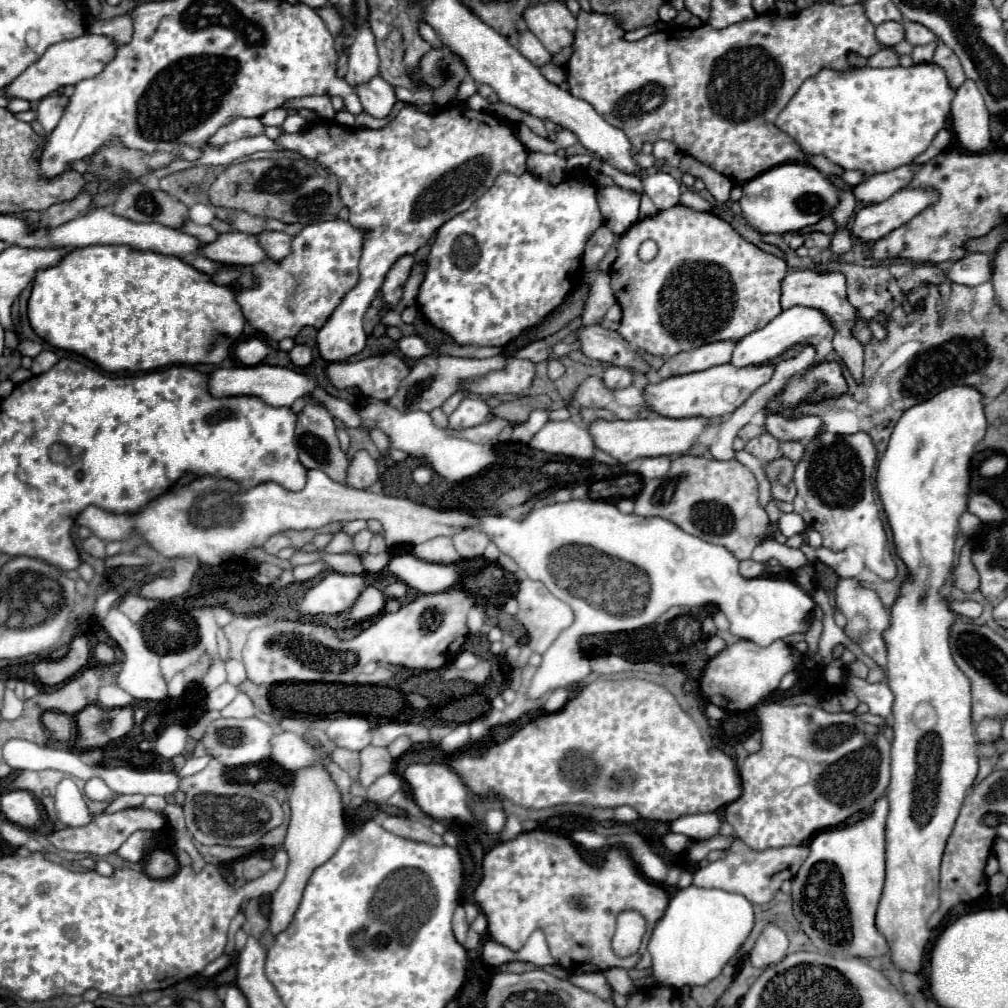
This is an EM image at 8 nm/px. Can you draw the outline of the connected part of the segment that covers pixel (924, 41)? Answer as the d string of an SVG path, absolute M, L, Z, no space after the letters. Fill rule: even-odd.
M905 21L905 31L907 31L907 41L911 45L929 45L929 43L939 43L937 35L931 33L925 25L921 23L913 23L913 21Z

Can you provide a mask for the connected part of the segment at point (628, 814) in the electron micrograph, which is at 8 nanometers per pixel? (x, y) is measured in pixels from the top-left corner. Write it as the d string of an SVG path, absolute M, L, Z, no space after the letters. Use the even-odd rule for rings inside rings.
M617 807L617 809L613 809L613 813L615 813L615 819L621 823L631 823L631 821L639 819L637 811L631 807Z

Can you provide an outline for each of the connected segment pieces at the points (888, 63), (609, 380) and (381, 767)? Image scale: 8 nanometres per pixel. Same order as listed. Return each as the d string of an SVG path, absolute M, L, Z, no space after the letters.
M883 47L879 53L869 57L871 67L897 67L899 65L899 55L895 53L893 47Z
M609 365L609 367L603 371L603 381L605 381L605 385L611 387L611 389L629 387L629 385L633 383L633 373L631 373L629 369Z
M365 747L359 753L361 761L361 771L359 771L359 783L363 787L369 787L377 777L389 773L393 769L393 759L389 757L385 747Z

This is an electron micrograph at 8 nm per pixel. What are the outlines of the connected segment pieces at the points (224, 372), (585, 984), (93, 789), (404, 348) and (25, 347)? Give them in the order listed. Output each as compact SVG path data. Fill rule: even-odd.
M255 365L255 367L231 367L231 369L219 369L215 373L211 373L211 381L209 381L209 389L211 395L215 397L231 397L231 395L251 395L251 397L259 397L261 401L265 401L271 407L291 407L297 399L303 397L313 397L317 391L319 383L305 375L305 373L297 373L289 367L273 367L273 365Z
M599 971L599 973L579 973L579 975L571 975L569 981L585 991L591 991L595 995L599 995L601 999L607 999L611 1001L611 987L605 979L605 975Z
M97 777L89 779L89 781L85 783L83 791L85 791L85 795L87 795L91 801L111 801L111 797L113 797L113 791L105 785L105 781L101 781L101 779L97 779Z
M409 335L409 337L401 337L399 341L395 341L395 349L399 353L403 353L409 359L419 359L429 355L433 349L419 337L419 335Z
M21 341L21 343L19 343L19 351L21 351L21 355L37 357L37 355L43 351L43 347L41 347L39 343L35 343L35 341Z

